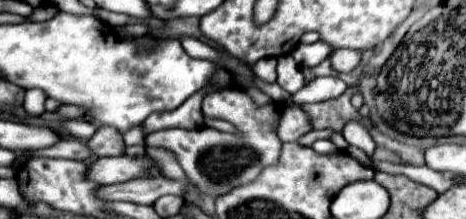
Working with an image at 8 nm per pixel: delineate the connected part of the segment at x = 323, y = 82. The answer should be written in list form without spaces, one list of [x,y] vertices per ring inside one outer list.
[[[316,77],[306,87],[302,87],[296,95],[292,95],[296,105],[302,103],[314,103],[314,101],[326,101],[330,97],[338,97],[346,91],[346,83],[338,77]]]

